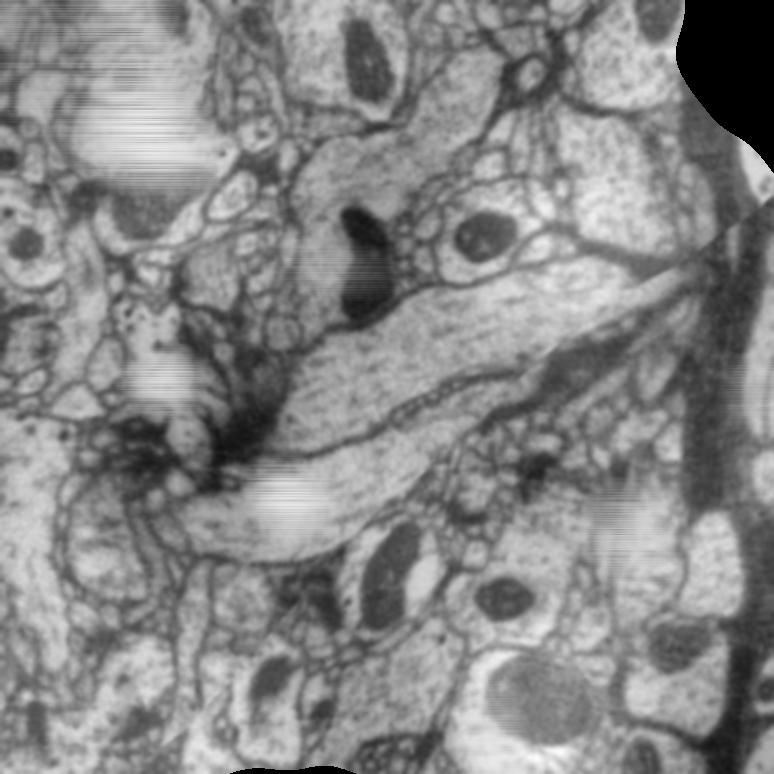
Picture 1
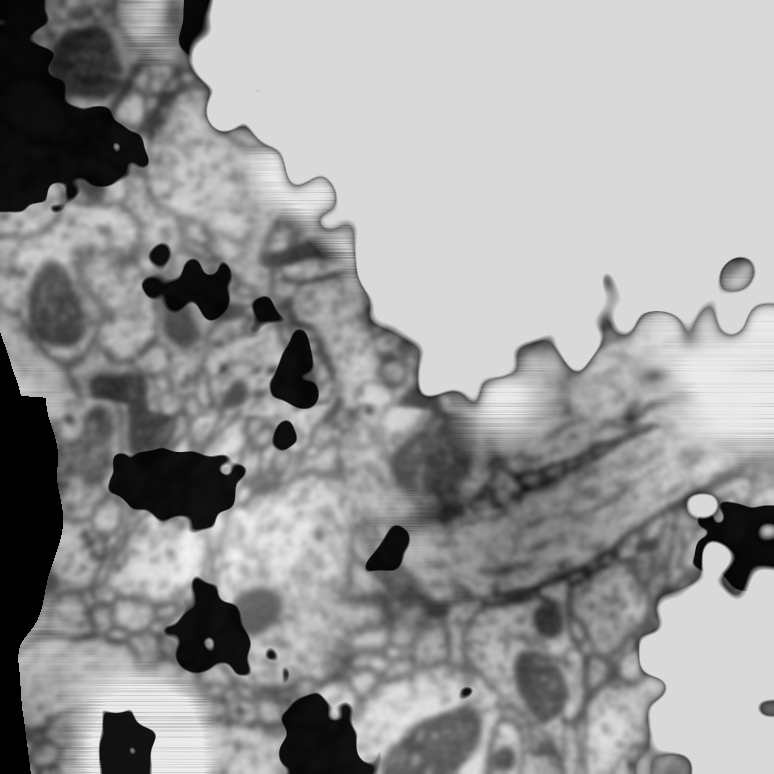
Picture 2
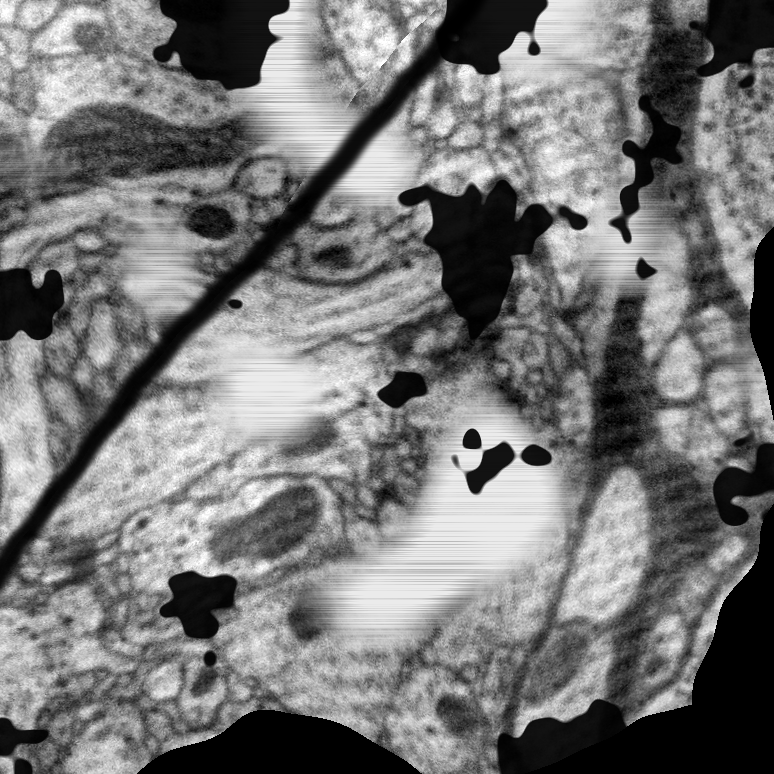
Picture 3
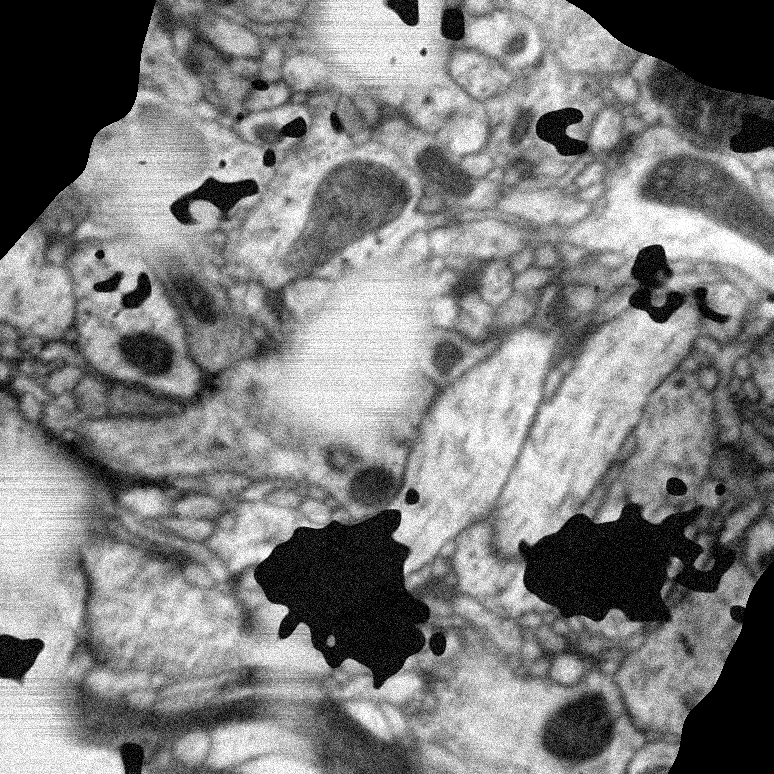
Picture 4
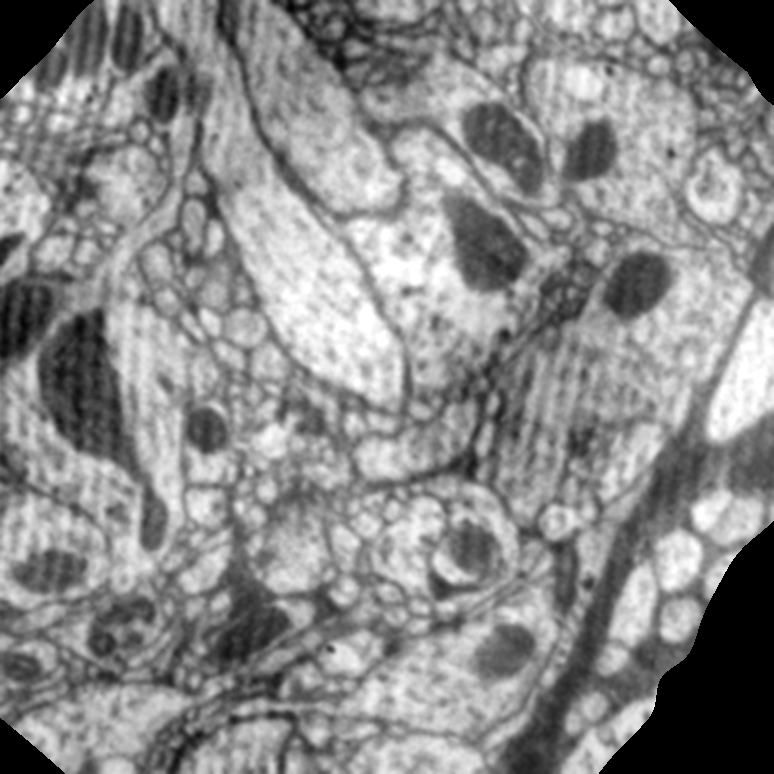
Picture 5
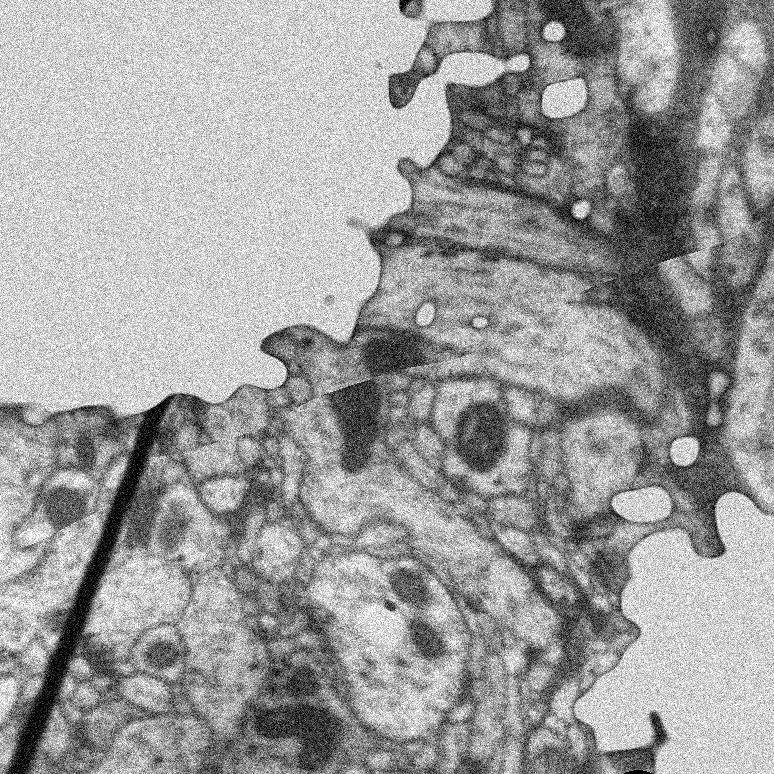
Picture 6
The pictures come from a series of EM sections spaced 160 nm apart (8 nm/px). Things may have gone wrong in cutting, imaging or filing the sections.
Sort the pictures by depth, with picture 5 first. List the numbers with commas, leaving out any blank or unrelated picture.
5, 3, 4, 1, 6, 2

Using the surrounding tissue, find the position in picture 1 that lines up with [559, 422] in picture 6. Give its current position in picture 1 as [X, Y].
[585, 223]

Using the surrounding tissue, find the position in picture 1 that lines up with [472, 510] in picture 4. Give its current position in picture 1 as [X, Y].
[370, 415]

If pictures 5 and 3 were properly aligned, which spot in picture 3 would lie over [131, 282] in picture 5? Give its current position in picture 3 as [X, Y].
[46, 232]

